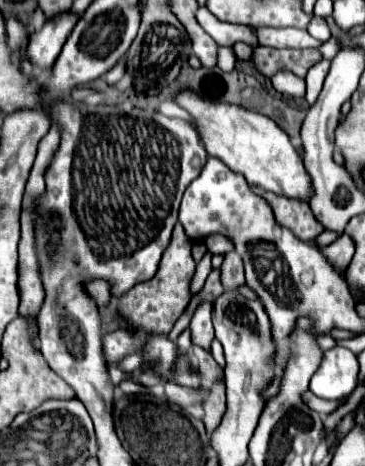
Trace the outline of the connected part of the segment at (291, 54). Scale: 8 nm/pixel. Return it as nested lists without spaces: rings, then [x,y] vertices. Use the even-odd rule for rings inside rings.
[[[255,47],[251,61],[265,77],[273,77],[277,71],[293,71],[305,77],[307,69],[321,59],[317,49],[271,49]]]

